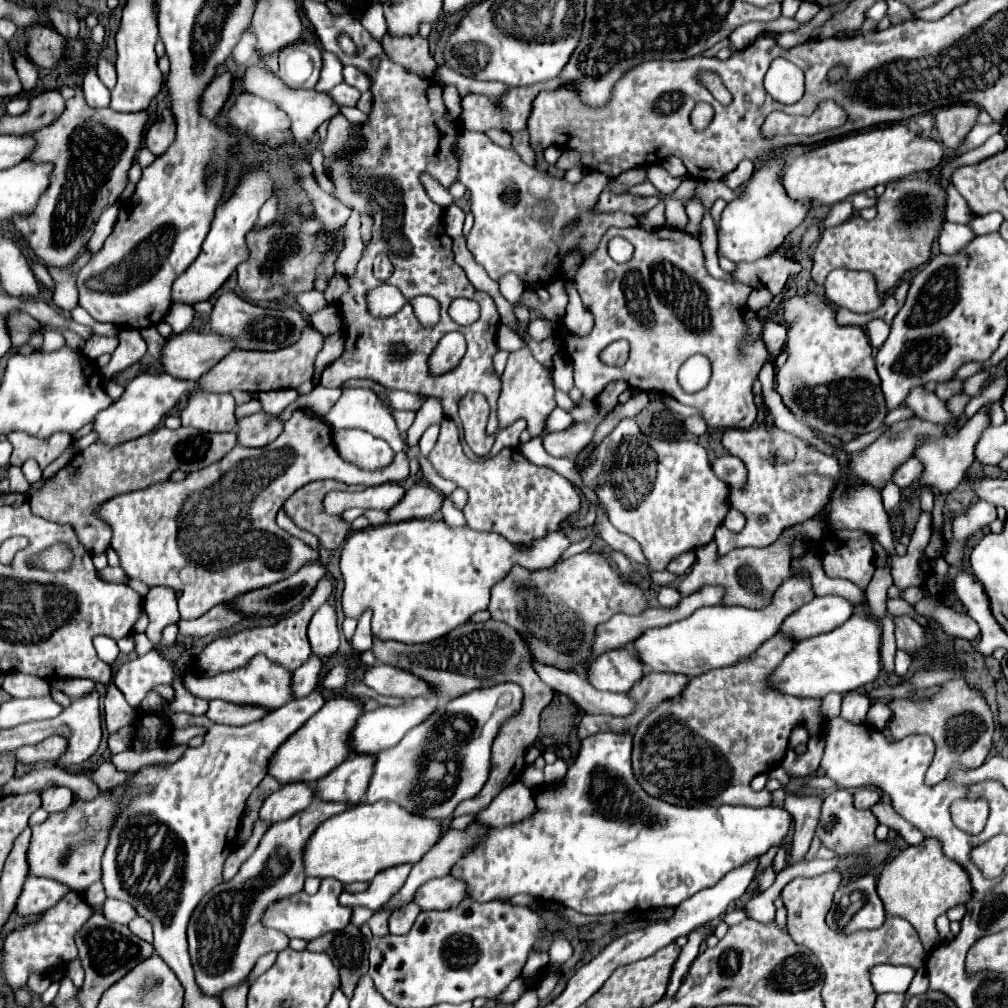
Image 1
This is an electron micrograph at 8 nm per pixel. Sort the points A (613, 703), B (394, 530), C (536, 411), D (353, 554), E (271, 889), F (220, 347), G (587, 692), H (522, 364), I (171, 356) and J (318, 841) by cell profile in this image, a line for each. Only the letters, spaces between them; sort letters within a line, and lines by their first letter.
A G
B D
C H
E
F I
J

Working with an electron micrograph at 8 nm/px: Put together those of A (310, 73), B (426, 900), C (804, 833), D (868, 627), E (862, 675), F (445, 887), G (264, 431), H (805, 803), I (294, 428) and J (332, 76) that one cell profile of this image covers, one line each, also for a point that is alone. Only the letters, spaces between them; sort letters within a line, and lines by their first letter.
A
B F
C H
D E
G
I
J

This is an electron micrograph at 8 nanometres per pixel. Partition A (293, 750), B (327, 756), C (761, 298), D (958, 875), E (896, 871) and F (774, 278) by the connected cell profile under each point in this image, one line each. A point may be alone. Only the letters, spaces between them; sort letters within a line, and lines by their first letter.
A B
C
D E
F

